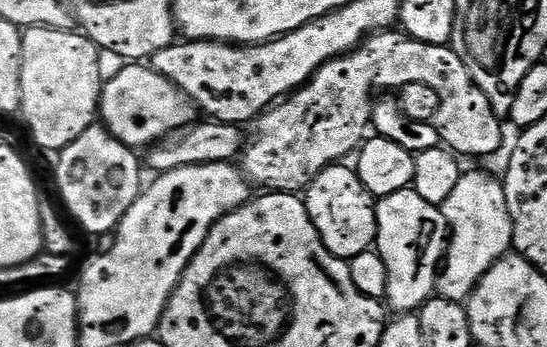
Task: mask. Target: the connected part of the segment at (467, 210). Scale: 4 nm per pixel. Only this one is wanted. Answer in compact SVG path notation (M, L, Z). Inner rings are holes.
M465 171L458 178L458 186L454 186L450 198L446 198L446 202L442 205L442 211L448 223L450 235L446 245L446 255L436 278L436 292L448 300L464 302L467 301L476 281L483 276L486 269L513 251L512 219L510 218L510 210L506 206L503 183L497 177L495 180L488 172Z

